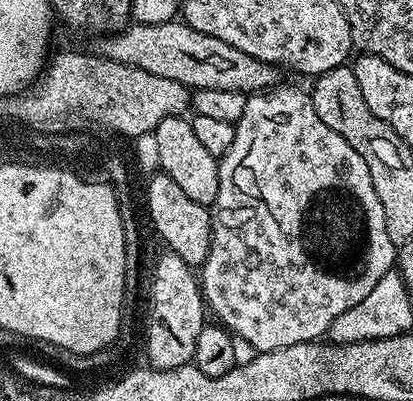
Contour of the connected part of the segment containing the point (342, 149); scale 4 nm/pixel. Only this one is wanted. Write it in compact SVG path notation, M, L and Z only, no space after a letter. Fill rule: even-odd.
M276 86L270 91L247 95L245 113L235 124L233 145L229 153L219 160L219 188L213 204L211 224L211 248L209 257L201 268L201 286L206 306L216 315L218 322L232 335L249 341L256 352L285 349L298 343L314 343L327 334L329 325L347 309L353 309L359 301L365 301L372 292L371 283L381 281L385 273L397 263L397 245L385 229L385 213L373 189L373 177L369 177L369 165L313 109L313 101L306 90ZM327 183L347 183L351 191L359 191L359 199L367 203L367 215L371 215L371 271L359 279L359 283L331 283L327 275L311 271L311 263L303 259L299 251L299 211L307 203L311 191L327 187Z

